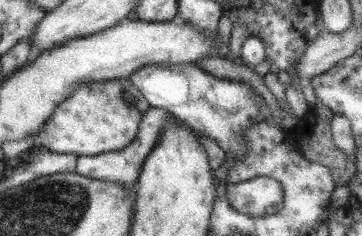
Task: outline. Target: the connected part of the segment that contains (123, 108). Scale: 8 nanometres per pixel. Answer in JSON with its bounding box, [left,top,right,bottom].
[38,79,151,155]

